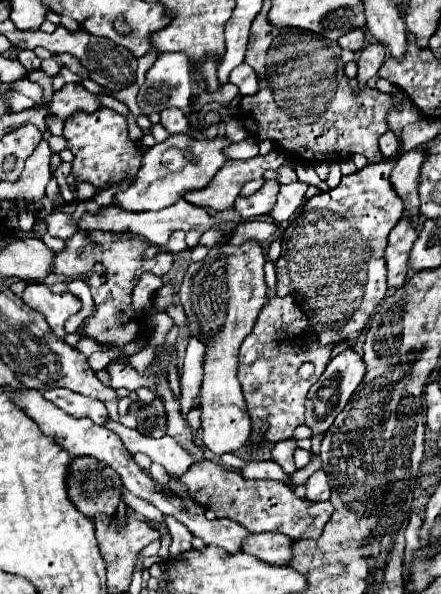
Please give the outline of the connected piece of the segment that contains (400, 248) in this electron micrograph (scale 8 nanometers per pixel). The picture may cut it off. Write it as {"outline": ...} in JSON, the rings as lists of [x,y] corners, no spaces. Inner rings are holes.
{"outline":[[[404,214],[390,232],[390,242],[384,254],[388,264],[388,286],[400,288],[404,284],[408,274],[408,256],[416,238],[418,238],[418,228],[412,224],[410,216]]]}

